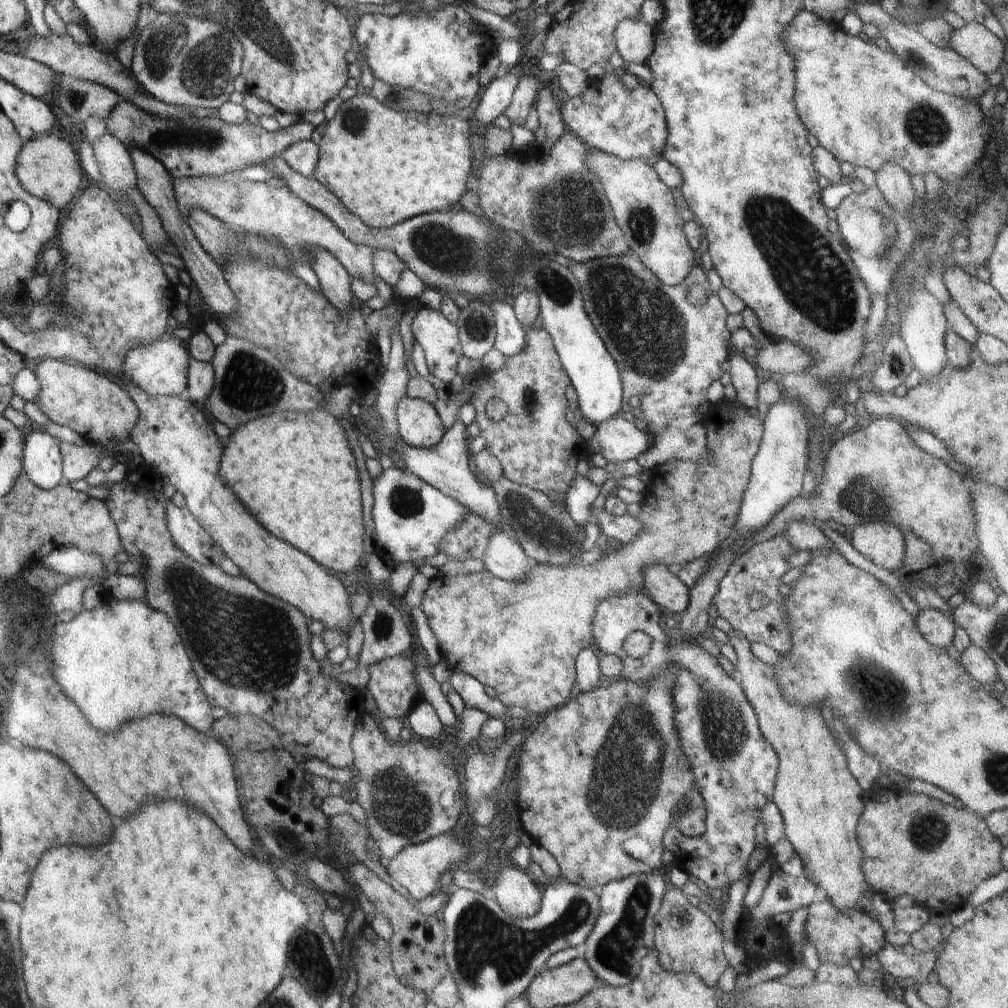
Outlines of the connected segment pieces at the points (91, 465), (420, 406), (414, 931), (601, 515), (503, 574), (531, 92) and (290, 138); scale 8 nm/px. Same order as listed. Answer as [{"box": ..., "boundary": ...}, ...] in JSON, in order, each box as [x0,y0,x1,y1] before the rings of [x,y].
[{"box":[58,440,113,482],"boundary":[[[58,440],[61,458],[63,460],[63,478],[68,482],[76,482],[86,478],[90,471],[98,466],[104,456],[112,456],[113,452],[99,445],[85,443],[75,445]]]},{"box":[396,396,445,448],"boundary":[[[406,396],[397,404],[396,412],[399,433],[404,444],[432,448],[444,436],[445,425],[433,404]]]},{"box":[346,862,451,996],"boundary":[[[357,862],[350,864],[346,872],[354,884],[368,896],[377,912],[386,916],[393,926],[393,936],[390,940],[391,964],[396,978],[407,987],[422,991],[426,996],[432,989],[451,976],[444,954],[445,932],[442,922],[436,917],[424,916],[412,902],[412,899],[398,887],[391,886],[378,878],[374,872]]]},{"box":[592,490,645,545],"boundary":[[[611,490],[600,492],[592,504],[592,515],[598,518],[599,526],[609,538],[619,540],[622,544],[629,545],[634,542],[645,530],[645,526],[637,519],[625,513],[622,516],[611,518],[604,512],[606,497],[613,496]]]},{"box":[482,530,533,583],"boundary":[[[494,530],[482,561],[494,576],[511,583],[524,583],[528,580],[528,572],[533,563],[531,555],[525,552],[517,539],[504,530]]]},{"box":[503,74,541,126],"boundary":[[[519,74],[513,97],[508,108],[503,112],[511,124],[522,126],[527,121],[528,112],[532,110],[533,101],[541,87],[539,80],[530,75]]]},{"box":[105,99,317,179],"boundary":[[[120,99],[119,103],[111,110],[107,117],[108,119],[105,121],[107,132],[122,142],[126,142],[128,128],[132,126],[132,121],[140,122],[138,142],[142,142],[143,150],[151,154],[158,162],[161,162],[174,179],[206,175],[218,175],[220,177],[222,174],[226,174],[226,172],[238,171],[251,165],[260,165],[262,161],[268,160],[278,153],[281,154],[282,151],[293,144],[310,139],[312,131],[317,129],[312,123],[303,119],[298,123],[289,127],[282,127],[274,132],[266,132],[261,125],[252,124],[247,121],[239,125],[231,125],[214,116],[212,118],[196,119],[196,116],[188,114],[186,117],[177,119],[165,119],[144,112],[143,109],[138,109],[136,105],[124,99]]]}]

